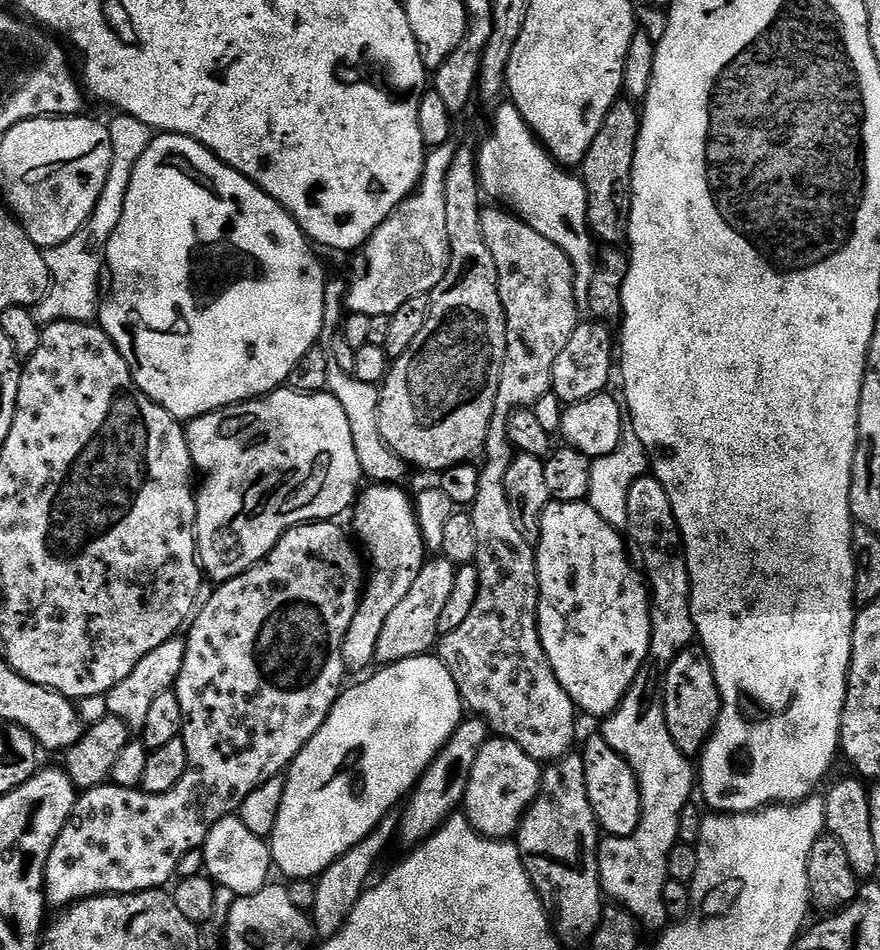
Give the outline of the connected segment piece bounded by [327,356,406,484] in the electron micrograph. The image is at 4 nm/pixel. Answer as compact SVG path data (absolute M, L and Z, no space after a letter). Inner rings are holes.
M329 357L329 377L327 378L327 391L338 398L346 416L350 420L351 433L354 436L354 446L358 455L360 471L365 479L370 478L371 483L393 483L399 480L400 475L406 471L404 462L397 458L381 435L377 424L377 410L380 408L380 391L370 383L364 383L354 374L342 370L335 357Z

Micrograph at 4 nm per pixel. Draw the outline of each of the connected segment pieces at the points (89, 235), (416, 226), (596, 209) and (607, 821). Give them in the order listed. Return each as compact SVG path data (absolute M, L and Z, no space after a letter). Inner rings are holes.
M116 114L113 117L113 120L110 120L108 124L108 133L110 134L110 142L112 143L112 165L110 166L108 181L100 195L100 201L96 203L92 217L75 240L71 241L67 246L50 248L46 252L48 270L52 274L52 285L50 288L51 300L53 299L52 308L57 312L55 315L60 318L83 321L85 318L92 318L97 315L98 301L102 296L102 288L100 292L100 275L103 277L106 272L105 249L108 247L108 243L118 226L118 222L122 222L124 199L126 198L126 190L130 186L130 178L134 174L134 166L138 162L138 158L142 158L142 154L146 154L146 150L154 138L154 129L146 126L146 122L138 122L138 118L123 114Z
M449 142L431 149L424 159L424 177L412 195L402 201L373 234L362 249L364 264L356 268L356 277L350 280L346 308L349 313L357 312L373 318L391 318L406 302L419 296L428 296L442 282L448 269L448 259L452 257L452 240L446 228L446 174L450 174L450 164L454 162L456 144Z
M631 99L617 100L606 114L606 122L602 122L602 130L598 130L598 138L594 138L582 165L582 179L588 191L588 223L595 239L605 240L608 246L619 245L619 240L623 241L628 234L628 221L632 215L632 171L641 119L641 113Z
M596 734L584 744L584 777L588 801L596 815L596 823L608 836L629 836L640 825L640 781L628 760L614 746L604 741L603 735Z

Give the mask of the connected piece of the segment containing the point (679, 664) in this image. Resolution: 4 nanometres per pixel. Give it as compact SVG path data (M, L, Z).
M689 646L672 659L672 665L662 677L662 695L664 698L664 717L666 726L670 730L670 738L679 746L685 756L692 758L703 749L716 726L716 719L720 713L720 695L716 686L716 679L708 656L699 647Z

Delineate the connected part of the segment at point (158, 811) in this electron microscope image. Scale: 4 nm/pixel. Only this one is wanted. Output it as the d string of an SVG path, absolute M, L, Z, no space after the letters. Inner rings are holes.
M313 522L292 528L274 545L272 553L265 556L259 564L255 564L249 572L244 572L232 580L223 581L217 587L220 589L208 601L206 601L207 599L203 601L204 609L202 609L202 604L187 629L189 632L188 634L186 632L185 661L182 662L181 674L174 687L184 715L183 731L186 733L188 746L188 772L180 779L178 786L157 796L131 788L120 788L111 782L102 784L99 788L87 789L77 799L76 809L72 811L72 817L66 822L58 842L54 842L54 846L50 850L50 858L46 862L44 899L51 907L53 904L56 910L63 910L75 904L77 900L89 900L91 896L113 894L128 896L131 892L151 892L163 889L164 883L176 876L176 867L180 859L187 852L203 849L208 831L222 818L239 813L245 798L270 778L281 775L295 760L296 755L303 750L306 742L310 742L310 738L314 738L314 734L318 734L318 730L326 722L330 710L335 706L336 699L339 698L345 687L346 669L342 658L342 646L346 638L346 630L350 630L350 622L354 618L356 607L360 605L362 581L365 579L364 572L360 569L360 560L356 557L357 545L355 543L352 545L348 541L347 534L338 525L339 523L336 522Z

